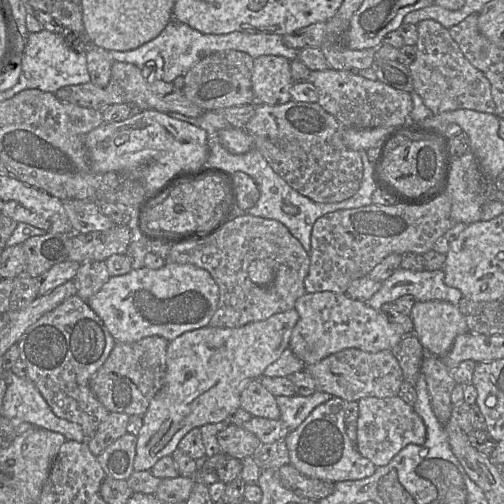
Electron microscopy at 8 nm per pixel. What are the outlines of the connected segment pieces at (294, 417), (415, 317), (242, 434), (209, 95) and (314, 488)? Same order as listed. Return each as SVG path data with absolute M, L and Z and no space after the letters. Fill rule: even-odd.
M316 391L309 396L277 396L280 420L290 429L295 430L318 405L330 400L333 396Z
M443 301L416 302L411 310L414 332L426 353L445 356L458 335L468 333L458 306Z
M227 424L217 438L221 452L239 460L252 457L262 444L256 435L235 424Z
M225 50L211 53L184 75L184 95L203 111L220 110L232 106L251 104L255 101L251 77L254 59L245 52Z
M290 463L277 471L283 486L301 497L319 501L334 491L335 483L305 476Z

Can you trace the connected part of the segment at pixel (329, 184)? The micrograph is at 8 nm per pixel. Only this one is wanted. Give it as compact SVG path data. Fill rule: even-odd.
M290 100L282 105L256 102L255 113L244 129L253 137L254 146L271 168L294 190L317 203L338 203L351 198L360 188L363 164L360 151L345 146L342 140L344 127L317 102Z

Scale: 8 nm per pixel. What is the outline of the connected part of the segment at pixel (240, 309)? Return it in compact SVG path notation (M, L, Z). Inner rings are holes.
M247 213L245 215L235 218L232 221L229 221L222 229L220 229L218 232L216 232L209 238L172 244L172 247L165 261L166 263L168 262L176 264L192 264L206 270L212 276L219 288L219 301L216 311L214 312L209 322L209 326L211 327L234 328L241 327L252 322L266 320L274 314L294 309L296 300L305 293L307 293L304 288L304 279L309 272L310 257L308 252L305 251L301 243L290 233L290 231L282 223L272 219L252 216ZM254 260L264 260L273 269L274 280L268 286L258 286L250 280L248 276L248 266Z

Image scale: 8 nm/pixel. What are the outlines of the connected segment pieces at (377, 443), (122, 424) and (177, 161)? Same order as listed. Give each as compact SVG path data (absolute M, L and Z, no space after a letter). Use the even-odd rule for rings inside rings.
M366 397L358 402L357 443L359 453L376 467L387 465L408 444L423 445L426 426L413 407L400 397Z
M110 412L99 424L94 436L87 441L88 447L95 457L127 433L129 418L130 416L125 413Z
M134 108L134 115L132 115L131 117L119 122L103 123L97 128L90 131L85 137L85 146L88 150L89 157L90 157L90 166L94 172L106 173L110 171L115 171L119 173L129 173L133 177L143 182L147 191L147 194L143 197L145 198L149 194L156 192L158 189L160 189L165 184L165 182L176 173L184 172L184 171L199 171L209 167L210 165L206 164L207 158L209 155L207 141L208 141L208 135L206 131L195 125L192 125L185 121L175 119L171 117L170 114L161 112L158 110L154 110L154 109L136 110Z

